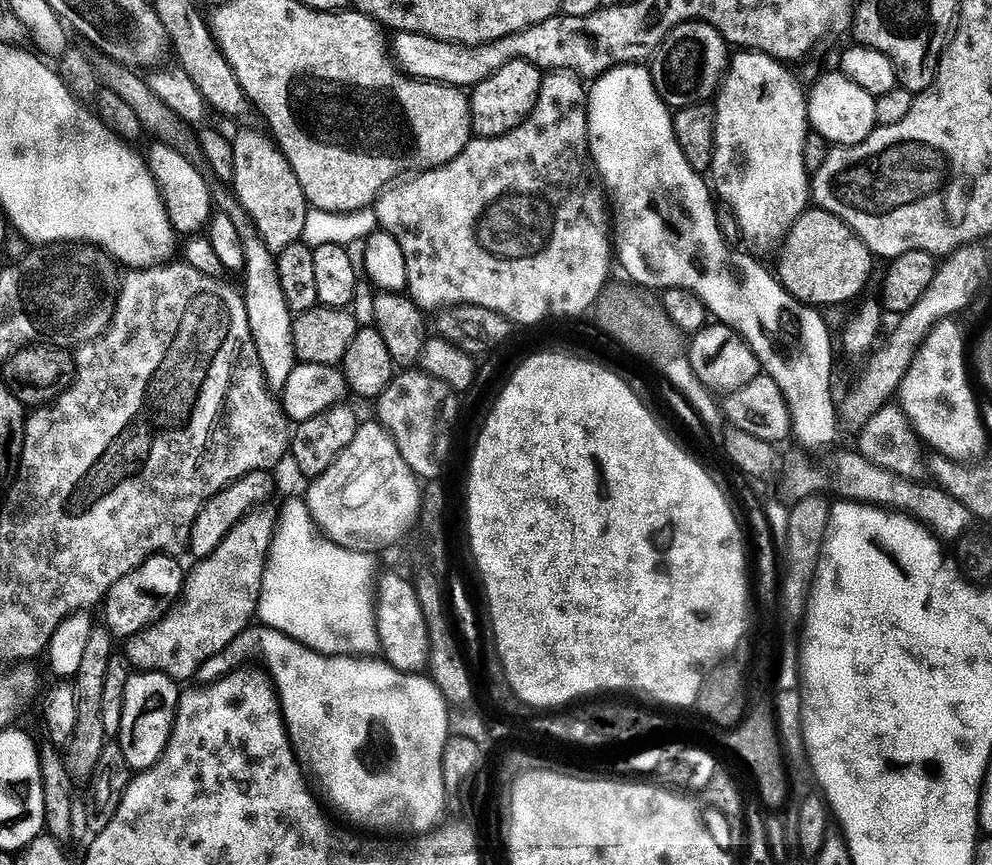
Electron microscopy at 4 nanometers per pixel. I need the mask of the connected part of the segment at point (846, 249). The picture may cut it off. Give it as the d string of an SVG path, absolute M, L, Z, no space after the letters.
M812 206L783 241L778 279L794 299L803 304L844 306L864 292L872 276L874 257L866 242L836 212Z

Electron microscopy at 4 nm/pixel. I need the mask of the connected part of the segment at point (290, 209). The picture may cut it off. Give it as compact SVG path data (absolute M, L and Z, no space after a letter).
M244 128L234 136L232 176L236 180L234 192L237 199L247 213L252 214L263 242L272 253L278 254L303 237L310 205L298 182L298 174L294 174L286 154L273 137L267 131L264 132L256 128Z

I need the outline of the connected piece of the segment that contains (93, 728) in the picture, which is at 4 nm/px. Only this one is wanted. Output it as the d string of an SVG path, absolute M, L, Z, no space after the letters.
M93 627L90 642L86 642L86 651L82 653L82 666L71 681L77 718L72 735L66 744L68 747L66 765L71 775L76 778L78 776L91 777L106 743L100 715L102 714L102 685L106 683L108 661L114 656L112 643L114 643L114 637L107 627Z

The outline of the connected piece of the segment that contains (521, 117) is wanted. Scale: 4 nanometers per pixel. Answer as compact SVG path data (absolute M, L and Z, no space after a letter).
M515 60L490 74L490 78L477 84L470 92L473 133L477 137L493 140L513 132L534 110L543 81L541 69L525 60Z

